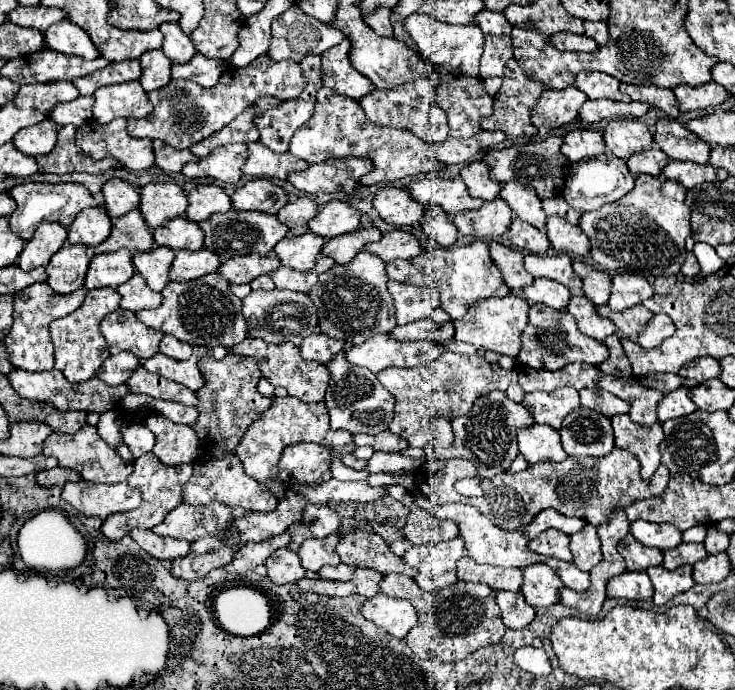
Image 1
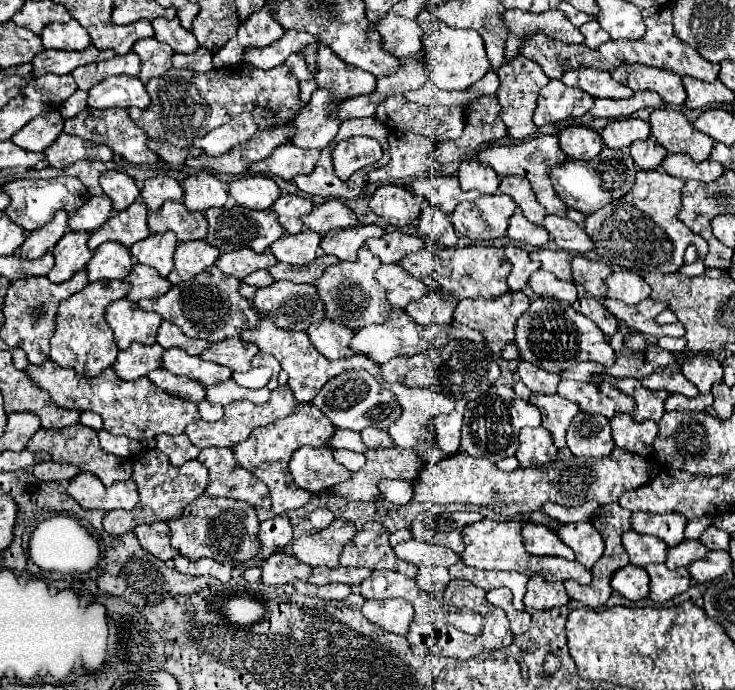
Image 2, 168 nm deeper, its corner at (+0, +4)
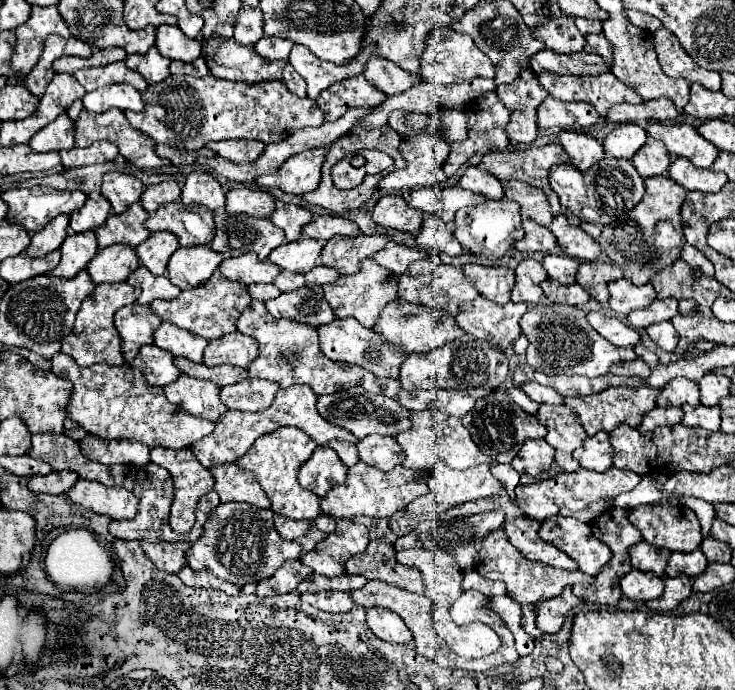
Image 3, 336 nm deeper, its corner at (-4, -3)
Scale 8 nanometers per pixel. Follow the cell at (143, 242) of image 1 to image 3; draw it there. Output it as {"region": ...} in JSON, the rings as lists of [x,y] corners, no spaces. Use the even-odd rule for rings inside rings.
{"region":[[[138,202],[122,214],[110,214],[106,222],[98,226],[98,230],[94,230],[98,238],[98,248],[106,248],[112,244],[128,244],[136,248],[150,236],[148,228],[144,226],[146,218],[148,212]]]}

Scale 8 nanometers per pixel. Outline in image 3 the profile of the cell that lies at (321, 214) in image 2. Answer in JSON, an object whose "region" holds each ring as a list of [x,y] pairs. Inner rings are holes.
{"region":[[[332,214],[318,216],[314,222],[306,224],[302,228],[302,232],[314,240],[330,240],[332,236],[350,236],[352,238],[352,236],[360,234],[358,226],[352,220],[342,218],[342,216],[332,216]]]}

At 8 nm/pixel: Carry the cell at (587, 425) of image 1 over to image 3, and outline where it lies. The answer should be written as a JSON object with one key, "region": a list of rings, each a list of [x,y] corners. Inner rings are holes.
{"region":[[[598,432],[596,436],[590,436],[574,452],[574,458],[586,470],[606,472],[612,466],[612,444],[608,440],[608,434],[606,432]]]}

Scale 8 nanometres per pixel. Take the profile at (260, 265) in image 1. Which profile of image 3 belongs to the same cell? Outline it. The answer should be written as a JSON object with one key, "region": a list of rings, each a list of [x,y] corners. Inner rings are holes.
{"region":[[[242,254],[238,258],[228,258],[220,264],[220,272],[234,282],[256,284],[256,282],[274,282],[280,268],[272,262],[262,262],[254,254]]]}

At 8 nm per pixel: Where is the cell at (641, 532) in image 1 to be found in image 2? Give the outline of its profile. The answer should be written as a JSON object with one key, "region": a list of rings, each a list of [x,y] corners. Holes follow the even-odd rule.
{"region":[[[634,513],[632,515],[632,531],[660,537],[668,547],[678,545],[684,539],[686,519],[678,513]]]}

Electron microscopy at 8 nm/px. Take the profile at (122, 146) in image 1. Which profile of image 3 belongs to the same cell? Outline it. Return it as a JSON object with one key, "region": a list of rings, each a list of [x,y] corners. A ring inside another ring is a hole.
{"region":[[[110,108],[108,112],[102,112],[102,114],[94,114],[94,112],[84,110],[78,116],[78,120],[76,120],[76,146],[90,146],[98,140],[108,140],[108,142],[118,144],[120,154],[138,168],[158,168],[158,166],[170,164],[168,158],[158,158],[156,156],[156,152],[154,152],[156,142],[150,136],[146,136],[146,134],[138,132],[136,128],[132,128],[130,122],[126,120],[124,112],[118,110],[118,108]]]}

